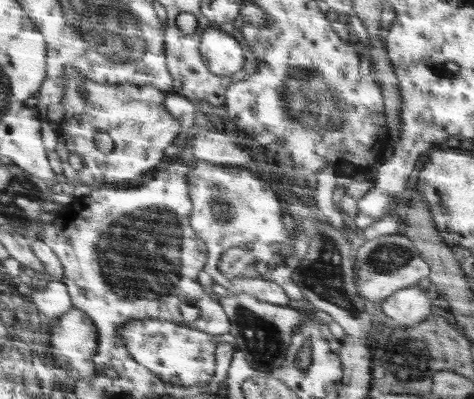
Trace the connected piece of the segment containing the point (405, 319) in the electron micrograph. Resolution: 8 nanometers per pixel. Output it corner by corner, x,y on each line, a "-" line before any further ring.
416,285
402,288
390,294
380,303
384,315
390,323
398,323
396,327
412,327
425,321
430,315
430,301
422,289

